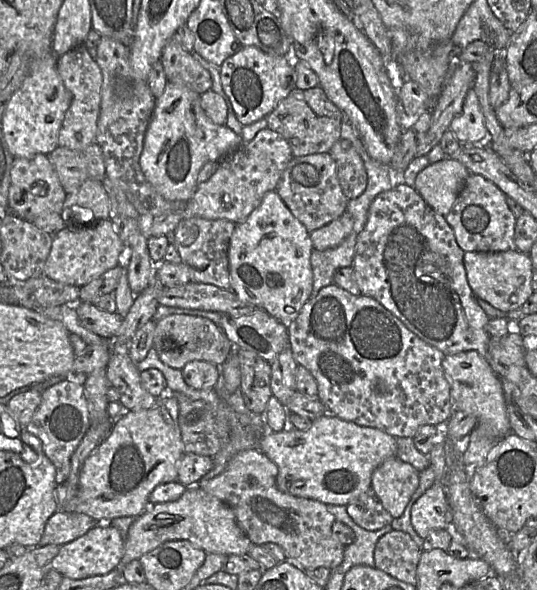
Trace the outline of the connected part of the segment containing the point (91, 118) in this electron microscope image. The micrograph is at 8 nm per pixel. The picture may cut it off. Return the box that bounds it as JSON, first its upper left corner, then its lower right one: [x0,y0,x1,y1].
[57,43,103,150]

